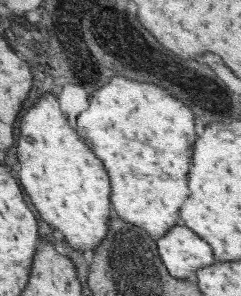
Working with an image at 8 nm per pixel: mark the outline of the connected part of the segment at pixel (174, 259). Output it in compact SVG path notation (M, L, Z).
M178 223L171 227L167 235L161 236L156 240L159 257L173 278L187 279L191 278L200 268L211 266L215 262L212 248L207 242L199 238L199 235L187 229L187 227Z

